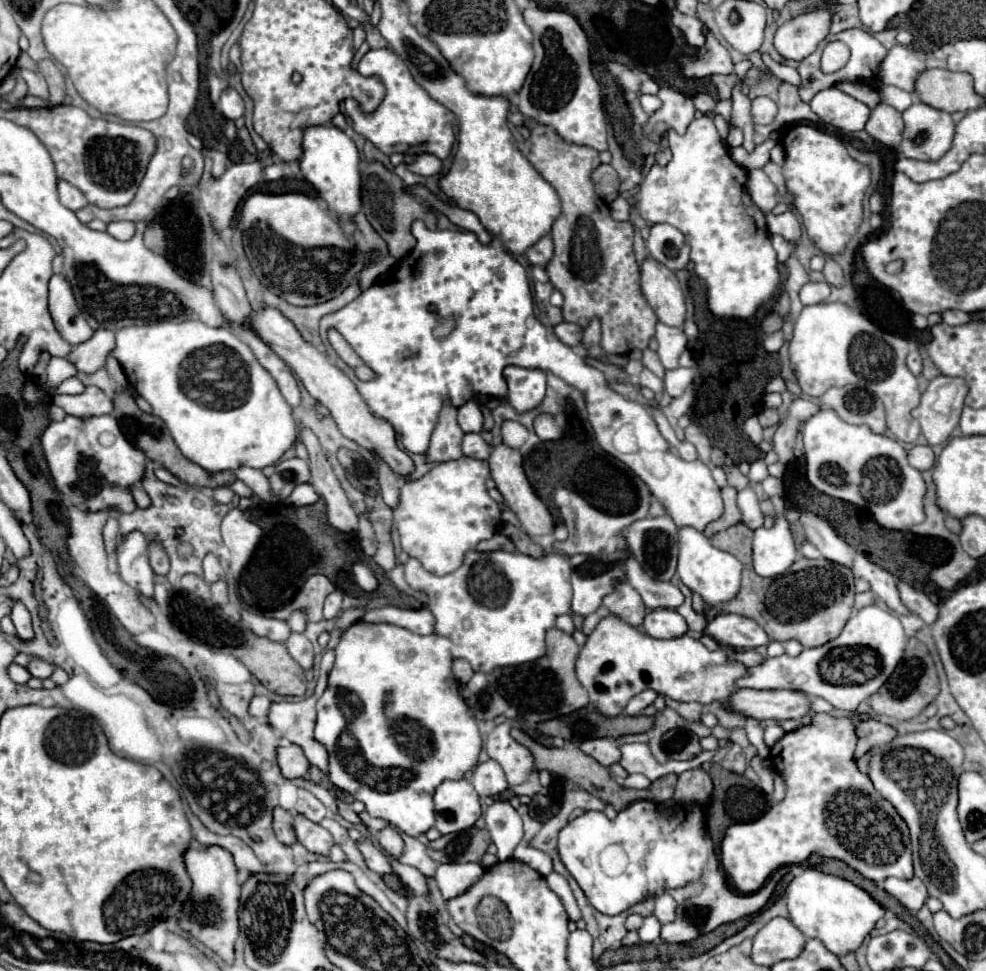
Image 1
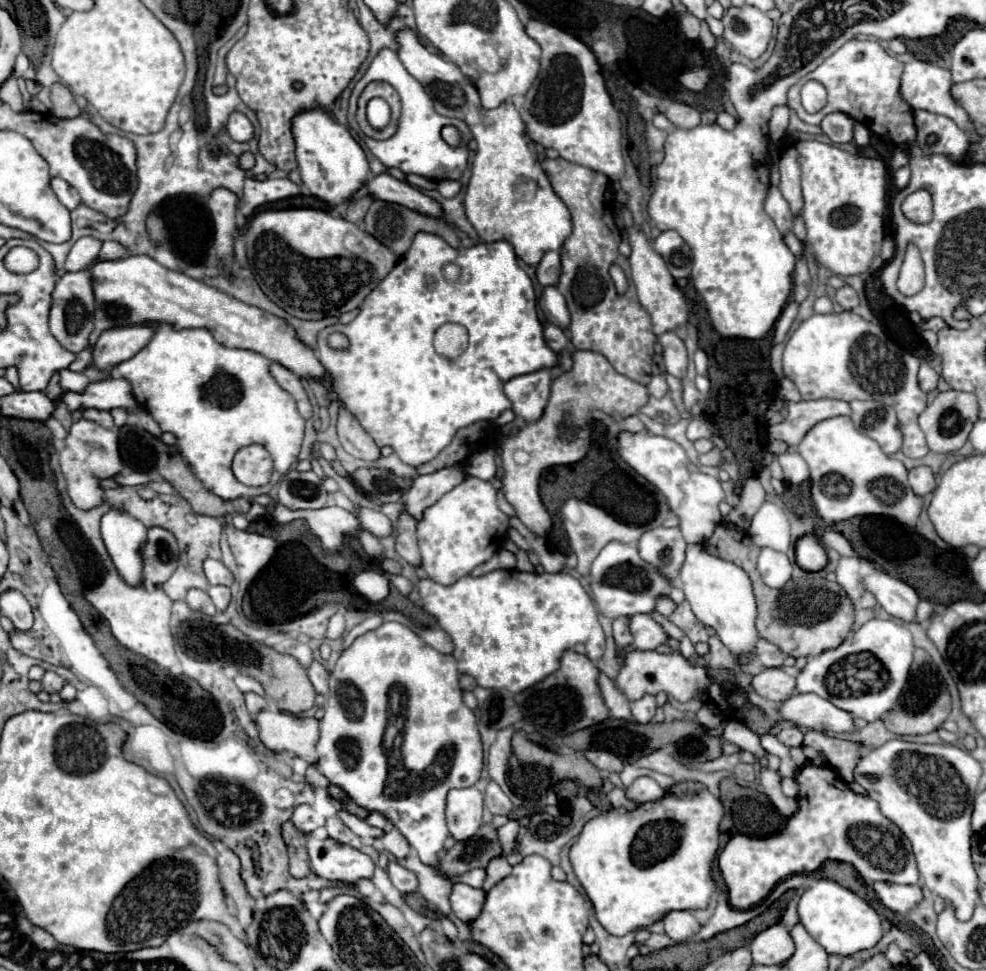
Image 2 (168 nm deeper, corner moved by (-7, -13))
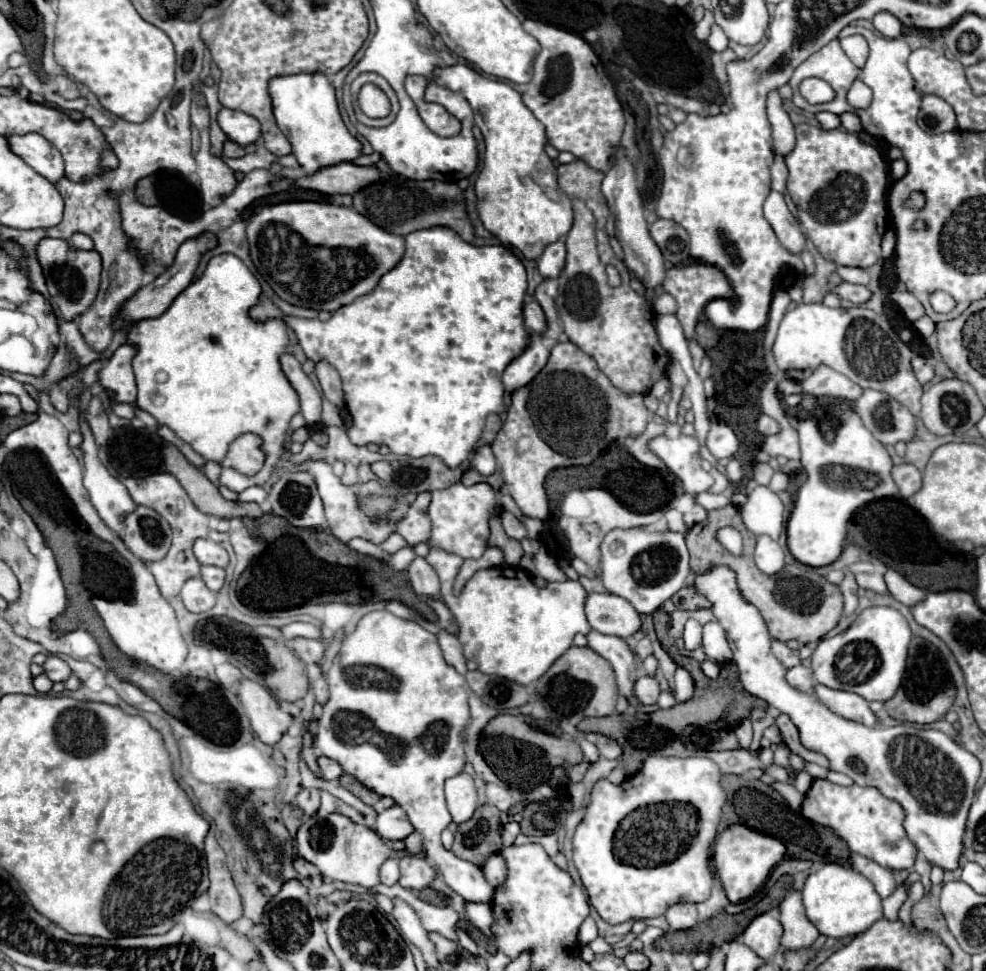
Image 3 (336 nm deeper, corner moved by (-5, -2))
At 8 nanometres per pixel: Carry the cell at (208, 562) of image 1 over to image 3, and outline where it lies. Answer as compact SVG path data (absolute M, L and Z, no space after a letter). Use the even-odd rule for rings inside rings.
M197 539L193 551L201 565L215 565L215 567L223 567L223 569L229 565L227 551L221 545L213 543L211 539Z

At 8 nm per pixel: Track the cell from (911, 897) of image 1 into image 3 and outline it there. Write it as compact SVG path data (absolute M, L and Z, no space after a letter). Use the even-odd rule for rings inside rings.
M851 855L851 865L857 873L861 873L865 879L869 879L873 883L873 887L881 899L889 897L897 889L893 873L889 869L877 865L875 861L861 857L861 855Z

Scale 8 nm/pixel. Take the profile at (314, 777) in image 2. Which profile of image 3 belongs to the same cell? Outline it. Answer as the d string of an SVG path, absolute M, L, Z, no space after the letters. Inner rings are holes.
M319 757L319 759L317 759L317 765L321 767L325 779L339 779L341 773L343 773L341 765L337 765L337 761L333 761L333 759L329 759L329 757Z

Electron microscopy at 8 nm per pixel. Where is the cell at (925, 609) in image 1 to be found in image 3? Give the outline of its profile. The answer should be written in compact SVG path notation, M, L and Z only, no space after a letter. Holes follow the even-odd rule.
M859 561L849 567L849 571L855 575L857 585L863 589L869 589L879 595L889 595L887 583L885 583L885 573L887 565L883 563L873 563L873 561Z

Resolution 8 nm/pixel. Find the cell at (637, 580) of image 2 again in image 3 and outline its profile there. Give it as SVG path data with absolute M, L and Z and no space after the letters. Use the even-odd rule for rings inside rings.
M639 527L609 531L601 543L601 581L605 589L633 603L639 613L657 611L685 587L689 573L689 549L685 537L685 533Z

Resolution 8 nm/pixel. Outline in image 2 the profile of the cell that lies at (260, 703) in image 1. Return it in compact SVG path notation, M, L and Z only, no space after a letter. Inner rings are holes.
M245 692L245 694L243 694L243 698L245 698L247 710L249 710L249 714L251 714L251 716L255 716L259 710L267 708L267 702L265 702L261 696L253 694L253 692Z

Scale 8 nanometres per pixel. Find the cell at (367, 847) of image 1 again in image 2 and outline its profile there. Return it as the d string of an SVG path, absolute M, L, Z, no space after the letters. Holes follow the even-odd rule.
M393 860L393 862L389 864L387 874L389 874L389 878L391 878L393 886L395 886L399 892L403 892L403 894L415 892L415 890L417 890L417 886L419 886L417 876L415 876L413 872L409 872L407 868L403 868L397 860Z

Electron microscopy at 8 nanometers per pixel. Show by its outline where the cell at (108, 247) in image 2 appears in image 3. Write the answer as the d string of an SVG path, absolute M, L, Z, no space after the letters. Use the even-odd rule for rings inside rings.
M43 239L37 247L37 255L47 279L51 301L59 309L59 317L65 321L77 319L81 313L89 309L89 305L97 297L97 291L101 285L101 269L103 269L101 255L95 249L93 251L73 249L69 247L67 241L61 241L61 239Z

